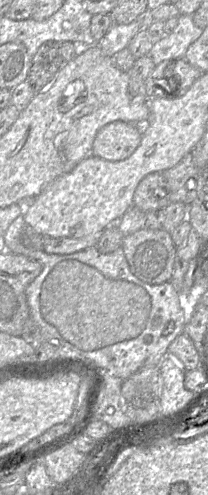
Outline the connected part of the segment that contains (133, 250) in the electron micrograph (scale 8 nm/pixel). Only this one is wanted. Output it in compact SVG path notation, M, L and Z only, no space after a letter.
M142 228L122 237L121 248L131 272L148 284L169 282L176 247L169 232Z

